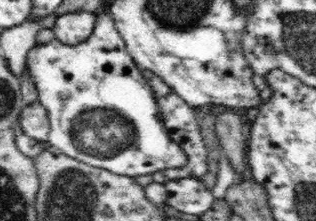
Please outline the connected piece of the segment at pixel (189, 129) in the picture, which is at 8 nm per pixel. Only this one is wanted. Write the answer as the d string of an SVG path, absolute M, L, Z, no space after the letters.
M147 70L141 72L154 91L166 130L170 132L171 139L182 147L185 156L187 156L187 163L185 163L183 167L161 170L159 173L151 174L153 181L164 184L166 181L178 180L186 177L199 178L200 180L200 177L207 173L208 153L203 144L203 138L201 138L201 132L199 131L200 120L195 110L193 110L193 107L187 102L184 102L161 78L156 77L153 73L148 73Z

